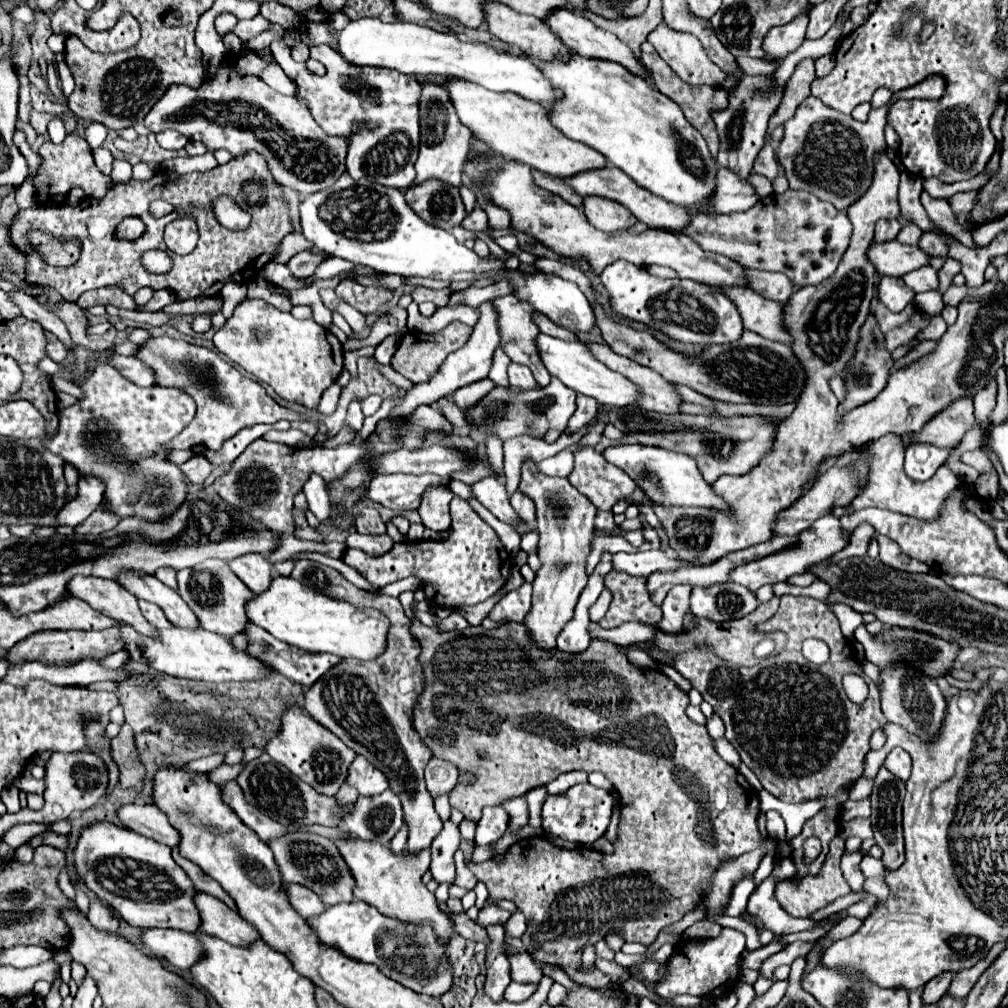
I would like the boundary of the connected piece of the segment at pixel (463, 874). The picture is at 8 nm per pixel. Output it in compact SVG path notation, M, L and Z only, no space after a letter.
M461 849L455 852L454 861L457 874L454 884L467 890L473 890L478 880L468 869L468 867L466 867L466 864L464 862L464 853Z

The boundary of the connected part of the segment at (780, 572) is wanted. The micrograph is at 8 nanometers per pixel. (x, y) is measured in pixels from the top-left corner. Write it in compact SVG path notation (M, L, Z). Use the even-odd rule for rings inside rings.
M827 514L819 520L815 520L807 530L803 530L799 534L801 542L795 546L795 548L789 548L789 550L783 550L783 552L777 552L777 554L771 554L767 558L761 558L761 560L755 560L755 562L749 562L749 564L743 564L739 566L735 572L731 572L731 580L749 588L751 592L755 592L757 588L765 586L765 584L777 584L777 582L785 582L789 576L793 574L803 574L807 572L809 566L817 564L817 562L823 562L823 560L829 560L833 554L837 554L839 550L843 550L847 544L849 544L849 536L839 518L833 516L833 514Z

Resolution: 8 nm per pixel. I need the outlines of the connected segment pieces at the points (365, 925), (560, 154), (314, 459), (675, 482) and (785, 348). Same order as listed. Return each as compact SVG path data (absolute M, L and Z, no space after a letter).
M361 900L335 904L321 916L307 922L313 926L323 944L339 948L339 952L359 962L375 964L387 978L403 984L405 988L411 988L413 992L439 998L453 984L453 966L449 952L443 944L439 944L439 936L431 926L417 926L401 922L397 918L387 918L377 908Z
M465 80L447 82L445 88L449 90L459 120L473 130L473 136L483 138L483 142L487 142L499 156L507 160L527 164L557 178L571 178L581 172L607 168L605 156L599 156L599 152L587 148L585 144L567 140L567 136L563 136L563 132L551 124L549 110L541 104L523 100L513 92L493 92Z
M255 440L247 446L247 450L233 462L233 468L223 474L215 482L215 490L223 500L227 500L235 508L243 508L251 512L251 516L263 522L267 528L279 534L293 534L293 496L301 492L303 484L307 482L311 472L317 472L325 478L325 482L333 482L335 478L343 476L351 464L361 460L367 454L367 446L353 446L343 444L337 448L313 448L313 450L293 450L291 446Z
M621 444L605 450L605 460L615 464L617 468L625 470L645 492L645 496L657 504L665 506L701 506L701 508L713 508L719 512L729 512L729 504L717 496L709 482L703 480L697 462L689 454L671 452L657 446L643 446L643 444Z
M537 260L535 264L541 272L547 274L557 274L567 282L575 282L587 296L587 300L591 302L595 316L597 316L597 326L601 330L601 336L605 340L605 344L615 352L621 354L641 366L647 366L655 372L659 372L663 378L675 382L675 384L683 384L693 388L695 392L701 392L703 396L711 398L711 400L721 400L721 402L733 402L733 404L773 404L773 406L781 406L781 404L795 404L801 390L805 388L805 370L801 366L801 362L797 360L797 356L793 354L789 344L779 344L773 340L765 340L763 336L745 330L743 336L737 342L731 344L719 344L719 346L707 346L703 350L703 354L697 356L685 356L679 354L671 348L667 348L663 342L659 342L651 332L647 330L635 330L627 324L619 324L615 320L611 320L609 316L605 316L603 306L595 300L595 292L591 286L591 280L575 266L563 264L563 262L553 262L553 260Z

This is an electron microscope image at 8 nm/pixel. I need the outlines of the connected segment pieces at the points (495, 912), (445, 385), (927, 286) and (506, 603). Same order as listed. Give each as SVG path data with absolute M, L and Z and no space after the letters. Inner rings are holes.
M491 905L479 911L476 923L482 927L486 927L489 924L504 924L512 914L513 913L505 909ZM483 914L485 914L485 916L483 916Z
M483 302L483 304L479 306L479 314L481 314L481 318L479 318L477 326L473 328L473 334L471 334L469 342L467 342L463 348L451 352L451 354L447 356L447 360L439 366L439 370L437 370L427 382L413 386L413 388L391 408L387 420L391 420L391 422L407 422L407 420L415 414L417 406L421 406L421 404L425 404L425 406L435 404L437 400L441 400L441 398L445 398L445 396L451 396L455 390L487 378L489 368L491 368L493 352L495 352L497 346L501 346L501 340L499 340L499 330L497 330L497 312L495 312L493 304L491 304L491 302Z
M919 268L919 270L909 272L907 276L903 276L903 280L915 292L929 292L929 290L939 288L939 278L937 278L935 268Z
M525 582L521 588L509 592L507 596L501 598L499 604L495 604L491 618L493 620L507 618L513 622L521 622L529 610L531 610L531 584Z

